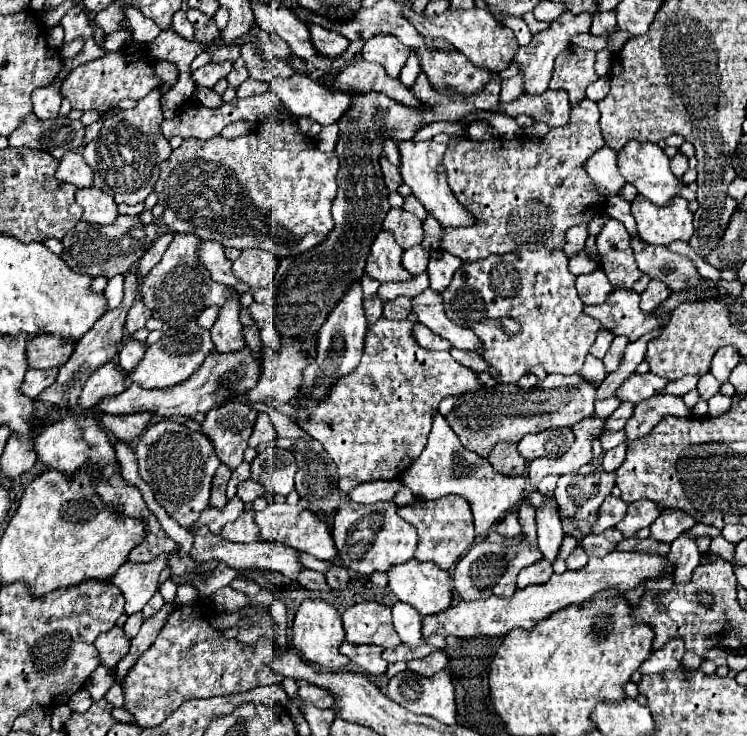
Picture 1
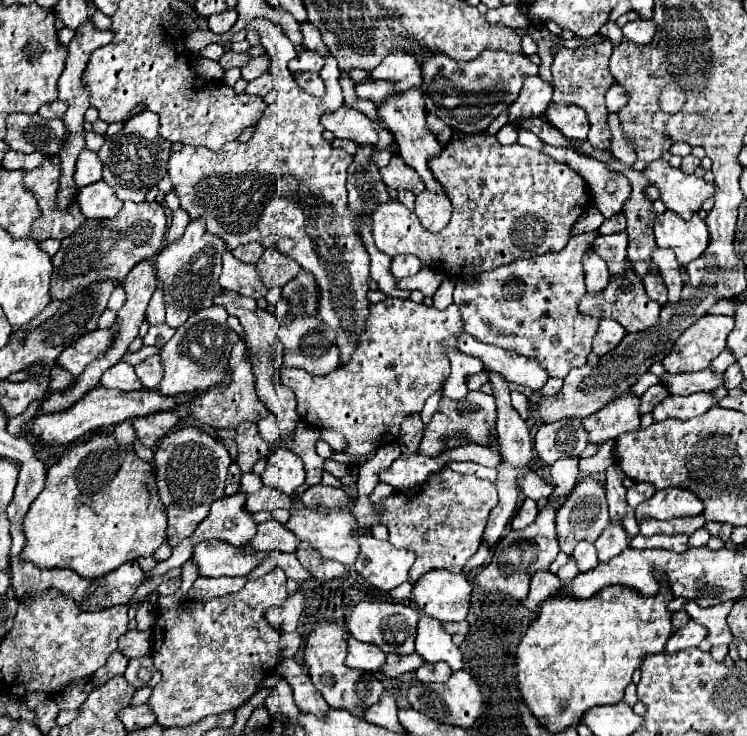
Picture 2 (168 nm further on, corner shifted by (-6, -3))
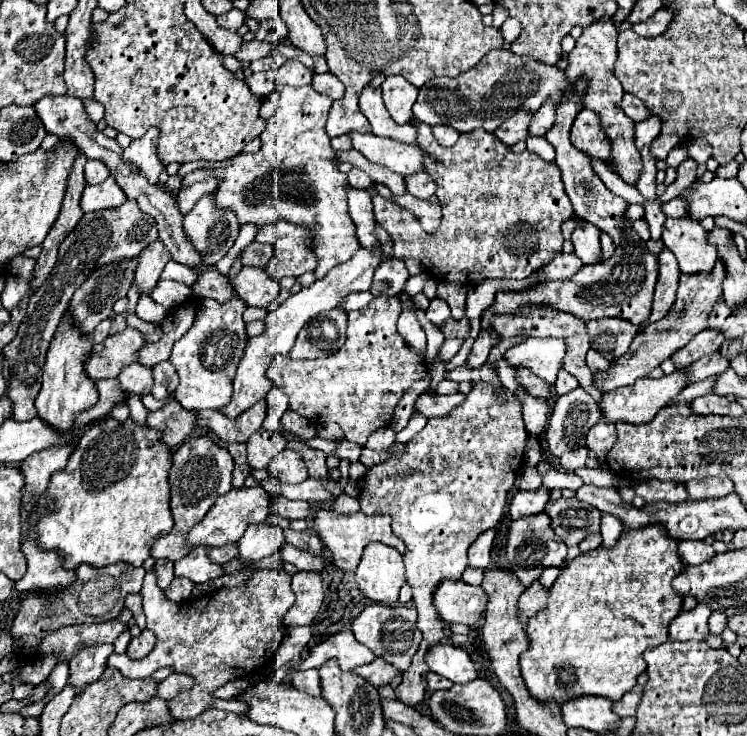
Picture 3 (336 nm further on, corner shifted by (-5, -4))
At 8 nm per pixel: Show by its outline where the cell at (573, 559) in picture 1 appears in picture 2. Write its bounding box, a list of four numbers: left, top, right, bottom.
[573,541,599,573]

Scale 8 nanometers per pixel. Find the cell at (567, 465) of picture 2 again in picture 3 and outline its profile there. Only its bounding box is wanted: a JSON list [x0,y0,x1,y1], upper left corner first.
[560,448,588,472]

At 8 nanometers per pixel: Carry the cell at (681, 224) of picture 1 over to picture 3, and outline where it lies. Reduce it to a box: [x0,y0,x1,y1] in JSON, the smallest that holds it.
[662,218,718,274]

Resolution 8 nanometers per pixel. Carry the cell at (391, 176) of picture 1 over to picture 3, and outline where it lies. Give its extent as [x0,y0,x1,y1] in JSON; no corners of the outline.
[404,172,436,198]

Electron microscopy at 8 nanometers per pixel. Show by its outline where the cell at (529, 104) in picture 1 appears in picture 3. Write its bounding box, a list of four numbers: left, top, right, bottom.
[572,110,610,162]

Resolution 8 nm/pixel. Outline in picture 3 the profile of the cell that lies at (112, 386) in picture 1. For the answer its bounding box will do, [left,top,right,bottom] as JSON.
[118,364,152,396]

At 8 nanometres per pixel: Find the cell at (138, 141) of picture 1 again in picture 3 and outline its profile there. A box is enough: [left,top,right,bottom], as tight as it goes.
[122,128,162,184]

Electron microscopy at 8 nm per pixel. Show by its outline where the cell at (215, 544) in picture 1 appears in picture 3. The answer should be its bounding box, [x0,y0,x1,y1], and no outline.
[174,546,226,584]

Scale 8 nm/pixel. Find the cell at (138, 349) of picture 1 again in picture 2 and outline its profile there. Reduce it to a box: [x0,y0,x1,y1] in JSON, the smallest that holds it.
[135,355,163,389]

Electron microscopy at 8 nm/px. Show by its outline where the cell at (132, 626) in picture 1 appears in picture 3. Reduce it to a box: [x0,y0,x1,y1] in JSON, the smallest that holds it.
[126,594,146,630]

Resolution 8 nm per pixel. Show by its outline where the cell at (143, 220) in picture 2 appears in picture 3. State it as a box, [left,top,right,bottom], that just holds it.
[4,200,158,422]

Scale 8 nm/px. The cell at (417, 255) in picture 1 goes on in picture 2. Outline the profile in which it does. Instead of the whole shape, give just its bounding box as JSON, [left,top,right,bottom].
[389,255,423,279]

